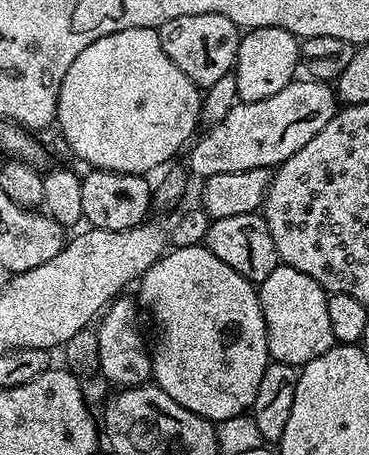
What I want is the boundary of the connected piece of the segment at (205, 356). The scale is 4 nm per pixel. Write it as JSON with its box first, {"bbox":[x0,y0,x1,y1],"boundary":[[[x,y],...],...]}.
{"bbox":[137,245,269,424],"boundary":[[[202,245],[168,249],[143,273],[137,289],[138,305],[144,311],[147,309],[155,321],[155,346],[153,342],[151,354],[154,385],[173,396],[181,408],[216,424],[238,414],[247,414],[269,361],[267,329],[256,287],[245,276],[233,272],[225,260],[217,260],[217,256]]]}

